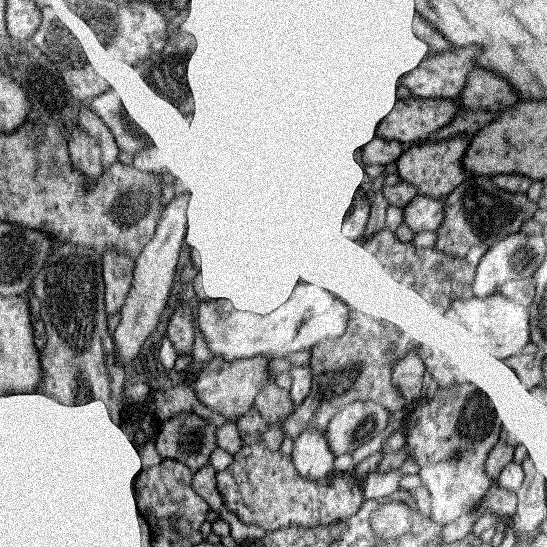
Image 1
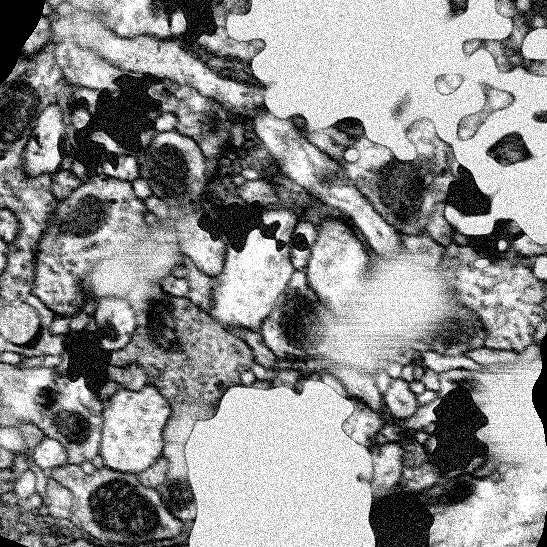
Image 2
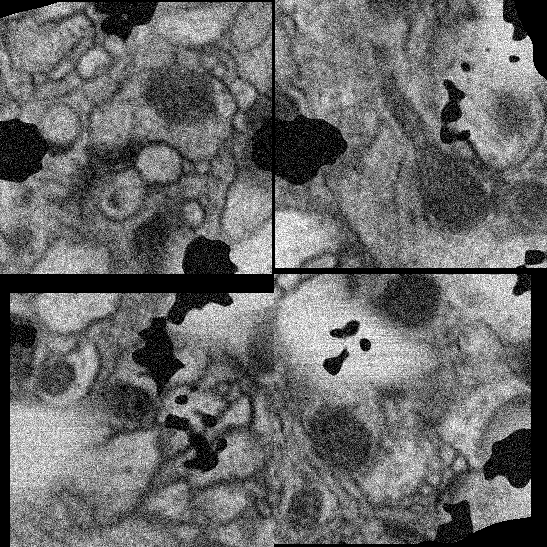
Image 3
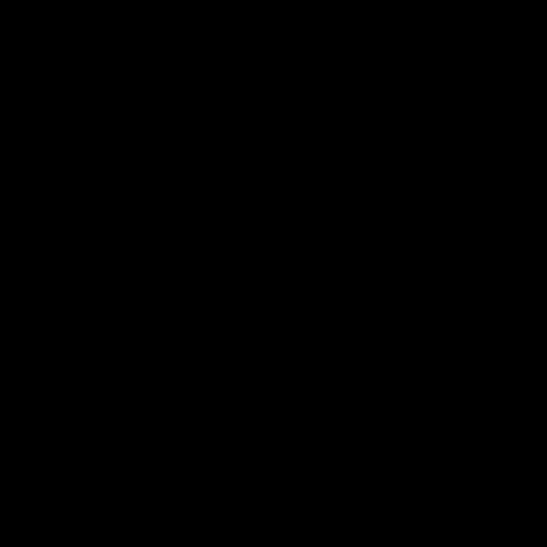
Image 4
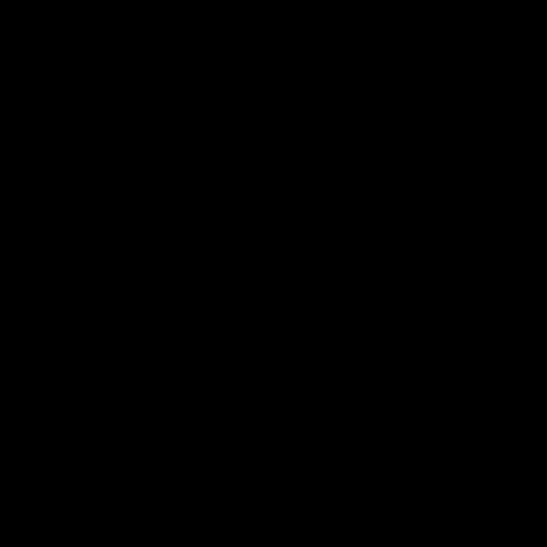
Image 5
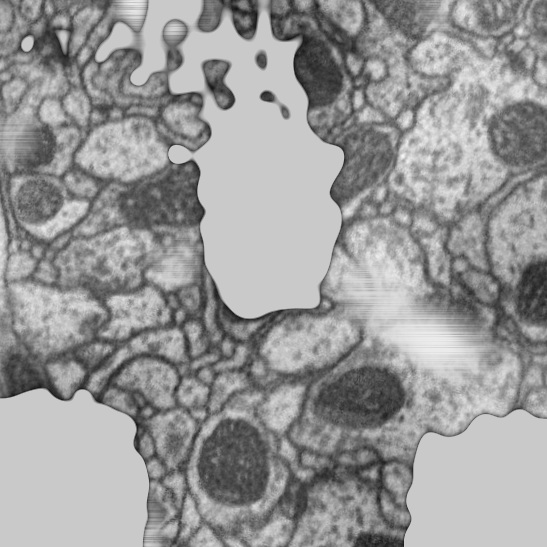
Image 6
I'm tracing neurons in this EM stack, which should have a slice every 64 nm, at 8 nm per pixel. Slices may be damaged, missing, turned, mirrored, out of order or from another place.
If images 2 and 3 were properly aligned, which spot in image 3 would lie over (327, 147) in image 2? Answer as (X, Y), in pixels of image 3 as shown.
(403, 218)

